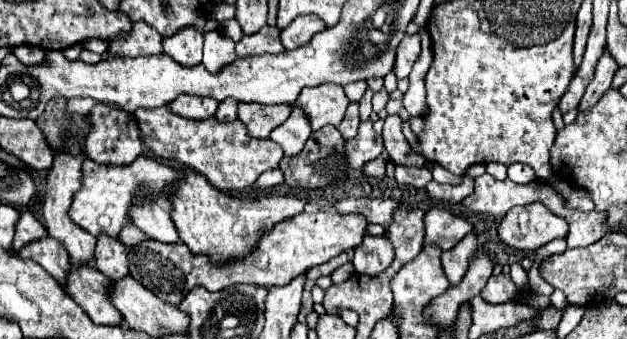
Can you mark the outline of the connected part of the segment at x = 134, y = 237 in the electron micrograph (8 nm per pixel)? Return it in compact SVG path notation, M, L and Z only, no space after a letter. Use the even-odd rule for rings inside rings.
M128 225L128 229L124 229L124 233L120 233L118 239L130 249L132 245L136 245L136 243L148 239L148 237L144 237L144 233L140 233L140 229L136 229L134 225Z

